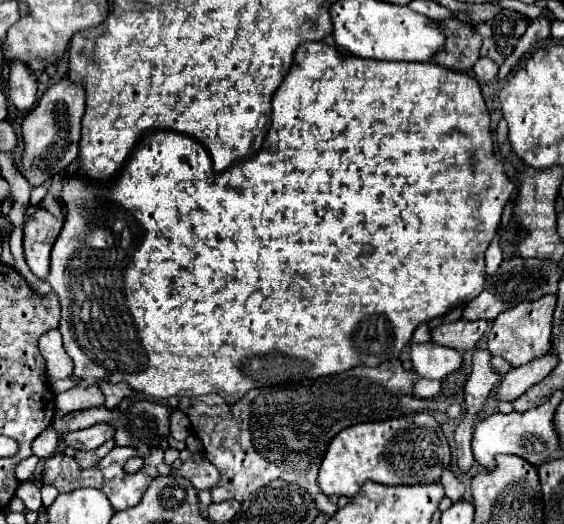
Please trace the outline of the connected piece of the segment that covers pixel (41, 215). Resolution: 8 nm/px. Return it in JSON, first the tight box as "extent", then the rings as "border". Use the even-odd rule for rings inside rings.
{"extent":[23,208,63,280],"border":[[[39,208],[25,222],[25,228],[23,228],[25,258],[33,274],[41,280],[45,280],[49,272],[49,252],[61,232],[61,226],[63,222],[43,208]]]}

